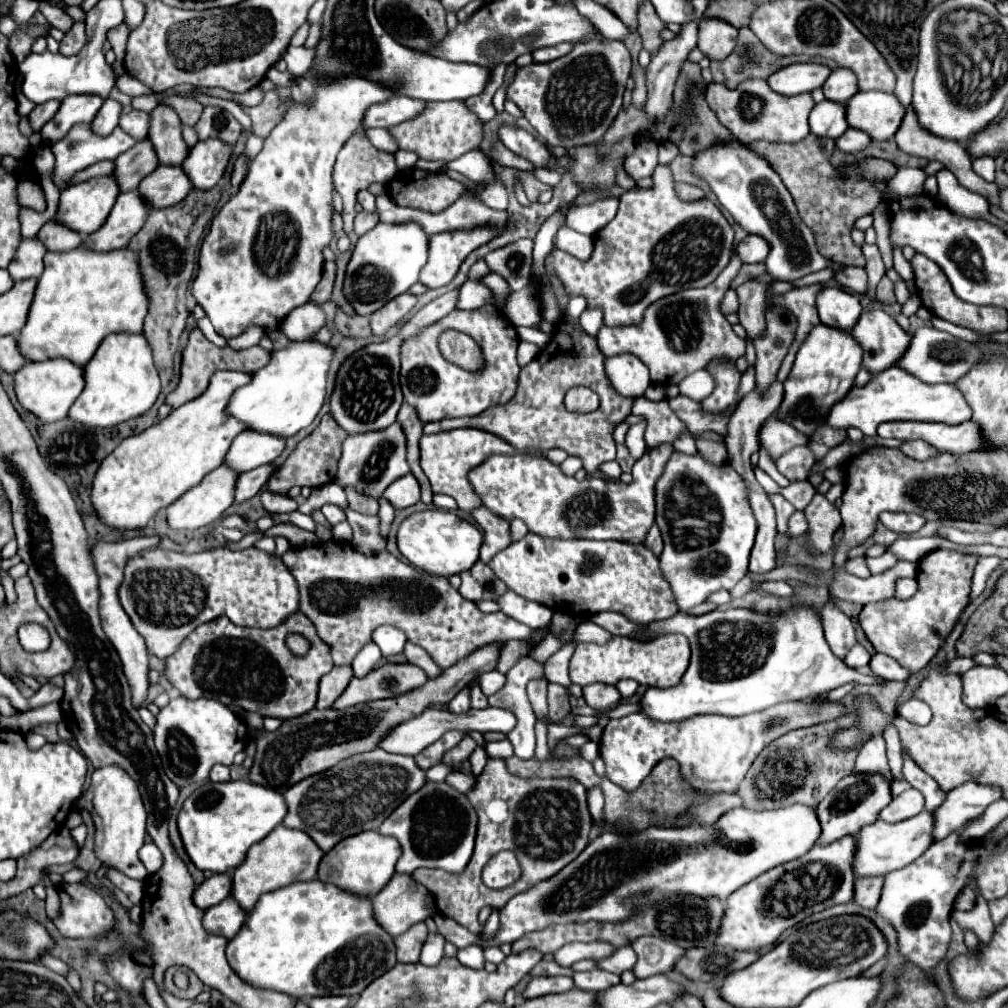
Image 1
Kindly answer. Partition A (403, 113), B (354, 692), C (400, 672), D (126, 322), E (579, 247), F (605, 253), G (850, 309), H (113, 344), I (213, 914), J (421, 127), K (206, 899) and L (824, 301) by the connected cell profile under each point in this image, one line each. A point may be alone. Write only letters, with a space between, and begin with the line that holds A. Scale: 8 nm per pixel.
A
B C
D
E
F
G L
H
I
J
K

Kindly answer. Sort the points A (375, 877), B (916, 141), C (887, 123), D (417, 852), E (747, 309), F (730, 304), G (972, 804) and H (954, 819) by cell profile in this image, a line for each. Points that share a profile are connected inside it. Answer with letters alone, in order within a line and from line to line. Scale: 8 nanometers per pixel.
A
B
C
D
E
F
G H

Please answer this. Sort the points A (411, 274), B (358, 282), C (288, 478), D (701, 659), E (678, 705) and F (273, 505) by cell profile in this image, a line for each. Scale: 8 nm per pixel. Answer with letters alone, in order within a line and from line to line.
A B
C
D E
F

